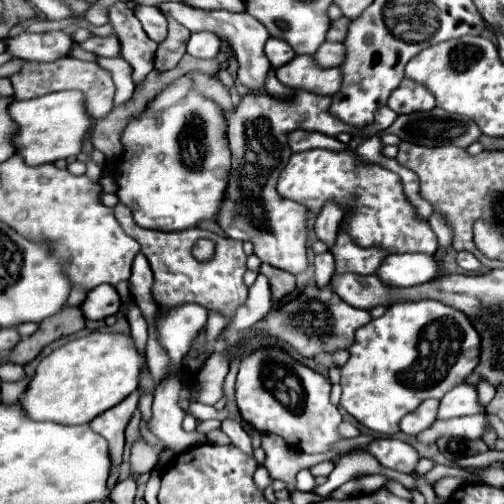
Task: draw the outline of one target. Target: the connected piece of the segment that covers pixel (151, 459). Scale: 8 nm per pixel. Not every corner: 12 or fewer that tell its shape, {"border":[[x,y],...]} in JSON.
{"border":[[136,442],[130,456],[134,474],[152,472],[162,446]]}

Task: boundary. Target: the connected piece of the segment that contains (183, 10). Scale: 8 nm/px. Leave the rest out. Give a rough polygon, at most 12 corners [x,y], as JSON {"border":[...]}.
{"border":[[162,2],[160,12],[190,32],[212,30],[230,44],[248,90],[268,72],[264,24],[248,12],[196,10]]}

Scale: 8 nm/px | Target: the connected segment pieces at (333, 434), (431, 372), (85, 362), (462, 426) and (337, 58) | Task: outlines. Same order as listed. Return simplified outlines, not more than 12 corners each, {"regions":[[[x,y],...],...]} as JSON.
{"regions":[[[264,348],[240,362],[236,404],[258,432],[322,454],[342,440],[332,384]],[[436,300],[356,332],[340,404],[396,434],[466,380],[480,336]],[[90,332],[38,364],[32,420],[88,424],[138,388],[130,334]],[[486,414],[434,422],[418,440],[434,444],[440,434],[480,440],[488,428]],[[324,42],[314,58],[322,68],[340,66],[344,44]]]}

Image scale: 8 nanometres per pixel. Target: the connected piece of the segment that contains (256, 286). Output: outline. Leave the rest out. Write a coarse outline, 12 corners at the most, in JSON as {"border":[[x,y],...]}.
{"border":[[258,274],[230,328],[244,330],[272,310],[268,278]]}

